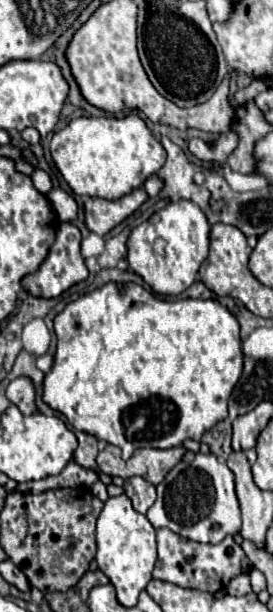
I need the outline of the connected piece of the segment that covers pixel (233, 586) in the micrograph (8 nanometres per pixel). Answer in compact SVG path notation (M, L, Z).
M240 573L238 577L234 577L228 587L226 587L228 595L246 595L250 593L250 577L246 573Z

